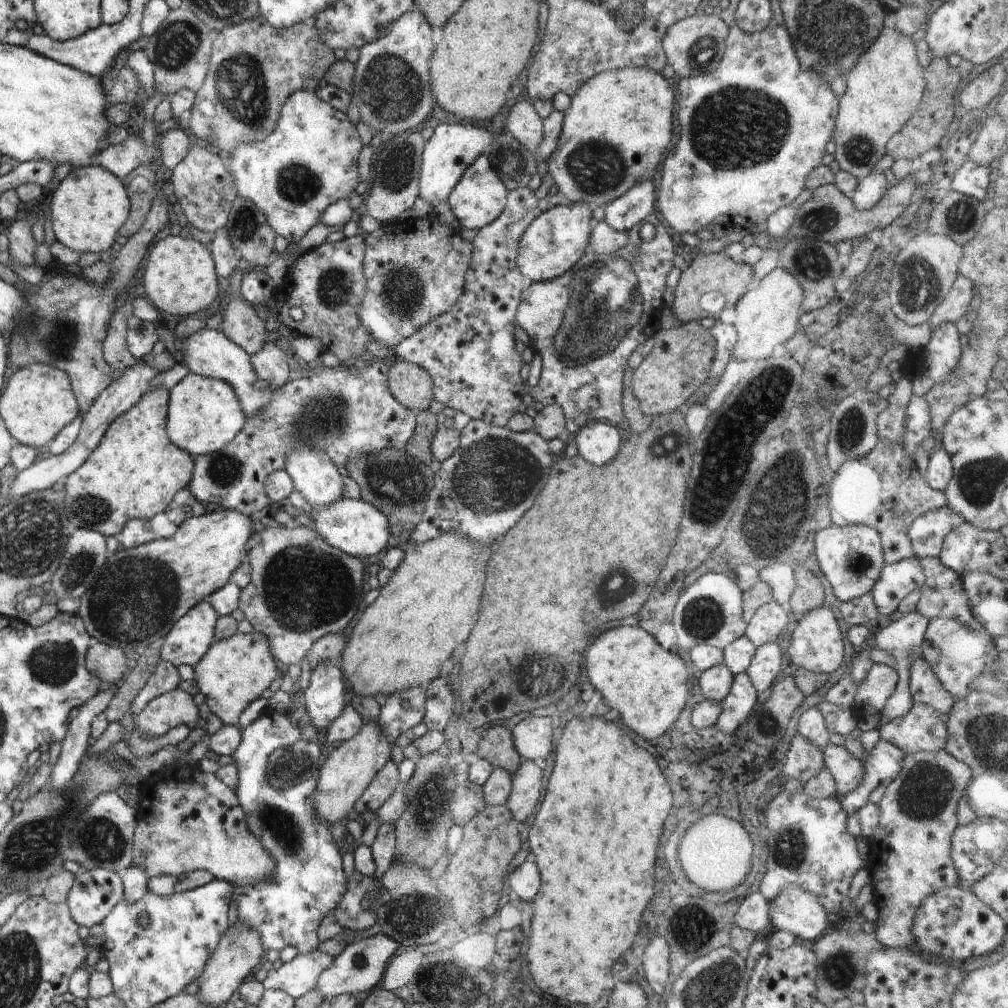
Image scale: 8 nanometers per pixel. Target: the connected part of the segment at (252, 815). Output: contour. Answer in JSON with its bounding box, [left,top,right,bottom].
[231,711,347,953]

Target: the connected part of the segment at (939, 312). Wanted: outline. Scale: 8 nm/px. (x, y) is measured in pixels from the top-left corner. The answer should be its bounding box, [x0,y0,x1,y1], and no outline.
[928,275,975,330]

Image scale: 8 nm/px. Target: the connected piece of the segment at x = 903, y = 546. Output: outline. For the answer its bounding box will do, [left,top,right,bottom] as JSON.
[830,439,947,563]

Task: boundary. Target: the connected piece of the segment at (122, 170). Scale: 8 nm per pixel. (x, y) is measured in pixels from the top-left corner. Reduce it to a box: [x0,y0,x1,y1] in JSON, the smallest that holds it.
[97,135,158,179]

